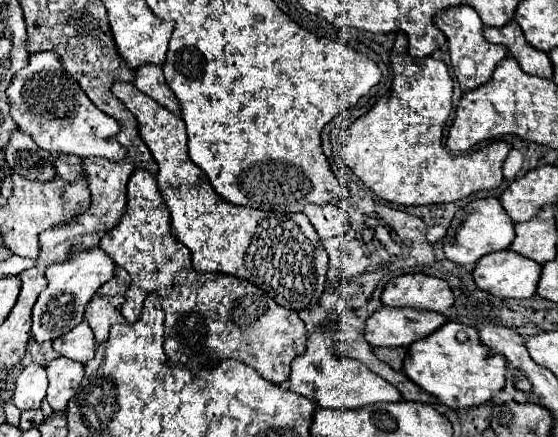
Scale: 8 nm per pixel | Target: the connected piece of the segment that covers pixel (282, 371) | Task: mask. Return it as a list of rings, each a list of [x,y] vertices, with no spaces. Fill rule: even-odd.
[[[136,170],[130,176],[126,214],[116,228],[104,234],[100,248],[132,278],[122,306],[126,322],[134,324],[140,318],[144,298],[152,292],[158,294],[166,314],[164,350],[168,366],[180,364],[190,370],[202,370],[234,358],[252,366],[264,380],[282,384],[290,376],[294,356],[306,350],[306,326],[294,310],[278,306],[264,290],[246,280],[194,272],[190,250],[172,236],[170,210],[160,196],[156,178],[146,170]]]

